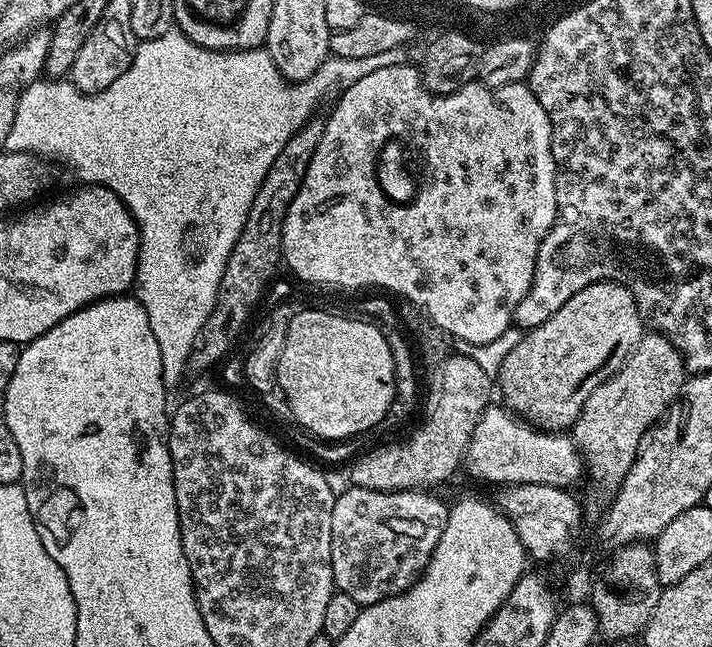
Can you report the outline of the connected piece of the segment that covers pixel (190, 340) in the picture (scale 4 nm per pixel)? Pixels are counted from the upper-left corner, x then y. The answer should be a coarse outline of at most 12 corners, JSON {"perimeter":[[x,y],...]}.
{"perimeter":[[137,43],[25,84],[3,147],[110,188],[164,387],[274,158],[404,48],[290,82],[267,47]]}

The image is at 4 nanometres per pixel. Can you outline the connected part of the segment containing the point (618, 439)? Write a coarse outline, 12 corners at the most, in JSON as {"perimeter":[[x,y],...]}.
{"perimeter":[[648,330],[574,425],[589,508],[612,503],[642,438],[684,389]]}

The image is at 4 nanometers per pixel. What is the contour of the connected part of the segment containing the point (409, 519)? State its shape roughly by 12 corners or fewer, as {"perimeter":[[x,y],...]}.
{"perimeter":[[348,486],[330,518],[335,591],[367,606],[423,576],[449,509]]}

